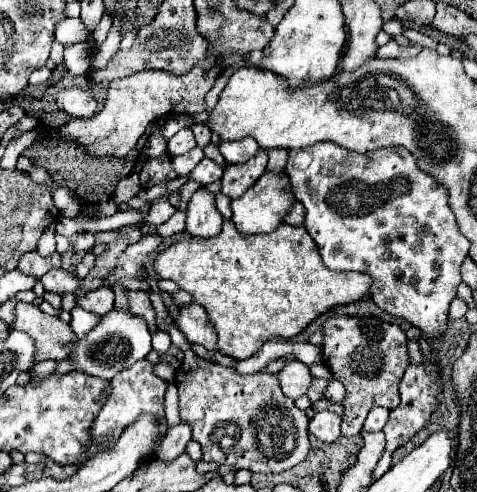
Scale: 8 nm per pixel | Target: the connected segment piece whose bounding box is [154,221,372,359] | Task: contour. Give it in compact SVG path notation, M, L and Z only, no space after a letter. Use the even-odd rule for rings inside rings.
M224 221L216 237L186 237L154 257L154 271L160 279L174 281L182 291L192 295L192 301L202 305L218 335L218 351L232 359L252 357L260 345L278 335L290 339L298 335L320 313L340 305L368 297L372 279L366 273L332 271L328 269L316 249L316 243L304 227L280 223L280 229L268 235L236 235L232 221Z

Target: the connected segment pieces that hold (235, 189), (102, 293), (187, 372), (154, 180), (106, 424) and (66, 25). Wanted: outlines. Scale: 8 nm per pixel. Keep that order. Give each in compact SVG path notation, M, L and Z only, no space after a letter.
M260 149L246 163L228 165L224 171L224 179L222 179L222 193L228 195L230 199L244 195L246 189L252 187L254 181L266 171L266 163L268 163L268 153Z
M100 287L100 289L88 291L78 299L78 307L82 307L84 311L100 313L100 315L112 311L112 305L114 305L114 293L110 287Z
M182 345L184 361L176 371L176 387L180 393L180 419L192 427L192 439L202 447L202 459L218 465L230 465L234 469L248 469L252 473L282 473L296 463L304 461L308 443L308 417L300 411L292 399L284 397L278 377L268 373L242 375L234 369L214 365L194 355L190 345Z
M164 153L162 157L150 157L142 171L140 171L140 183L142 183L142 189L148 189L148 187L154 187L166 179L176 179L176 171L172 167L172 159L168 157L168 153Z
M146 359L144 361L138 361L134 363L132 367L120 371L114 379L112 379L112 393L108 397L108 401L104 403L104 407L100 409L96 421L94 421L94 427L92 427L92 439L94 439L94 445L90 447L90 455L114 445L114 441L120 437L122 429L126 425L130 425L132 421L136 421L138 415L142 413L152 413L156 417L160 417L160 421L164 421L164 391L166 391L166 381L158 379L154 373L152 373L152 363L148 363Z
M78 17L78 19L64 19L64 21L60 21L60 23L56 25L56 33L54 33L54 35L56 35L56 41L58 41L60 45L68 47L68 45L72 45L72 43L82 43L82 41L86 41L90 33L86 31L82 19Z

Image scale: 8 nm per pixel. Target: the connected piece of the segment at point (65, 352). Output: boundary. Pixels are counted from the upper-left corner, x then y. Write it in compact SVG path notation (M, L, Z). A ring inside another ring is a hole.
M28 303L16 305L14 329L24 331L34 339L36 363L46 359L54 361L68 359L78 341L68 323L62 323L58 317L46 315L36 305Z

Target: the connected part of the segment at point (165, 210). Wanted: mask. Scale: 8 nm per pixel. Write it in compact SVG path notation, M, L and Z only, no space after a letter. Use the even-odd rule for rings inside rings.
M160 197L160 199L156 199L156 201L152 201L152 207L150 207L150 213L146 215L146 221L150 223L150 225L162 225L172 213L174 213L176 209L170 205L170 201L166 199L166 197Z

